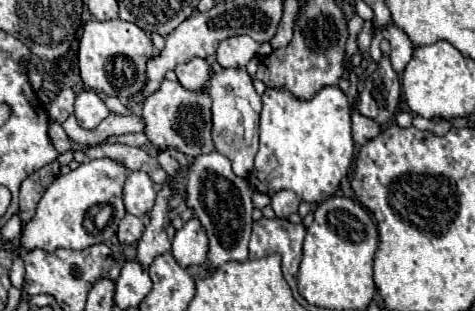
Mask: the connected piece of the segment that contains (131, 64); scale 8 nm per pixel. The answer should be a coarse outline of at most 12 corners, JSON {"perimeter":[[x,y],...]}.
{"perimeter":[[89,20],[87,88],[141,100],[155,46],[139,26]]}

